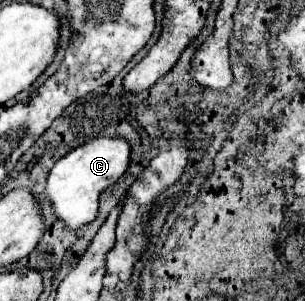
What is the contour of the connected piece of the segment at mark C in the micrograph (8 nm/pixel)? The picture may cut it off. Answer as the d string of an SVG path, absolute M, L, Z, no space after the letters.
M97 137L81 147L71 149L55 163L47 177L47 195L55 207L55 215L71 229L91 223L97 217L99 195L127 171L129 161L131 145L123 137Z

